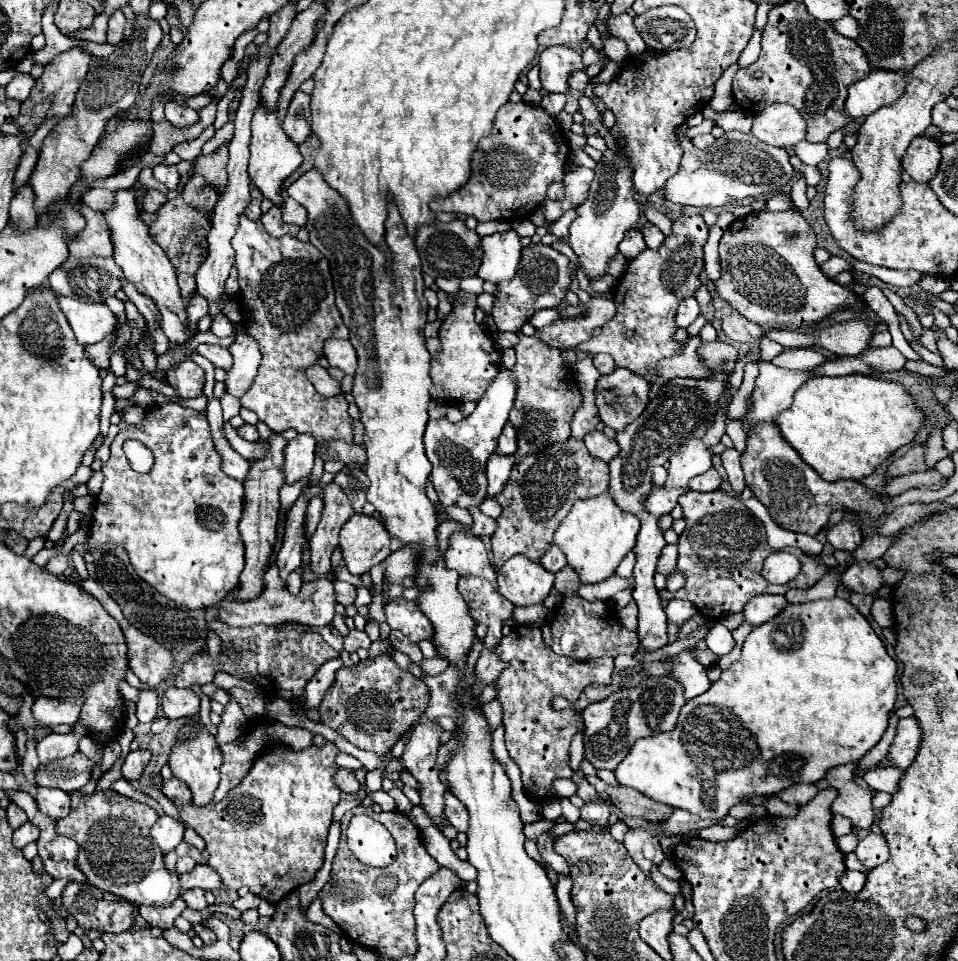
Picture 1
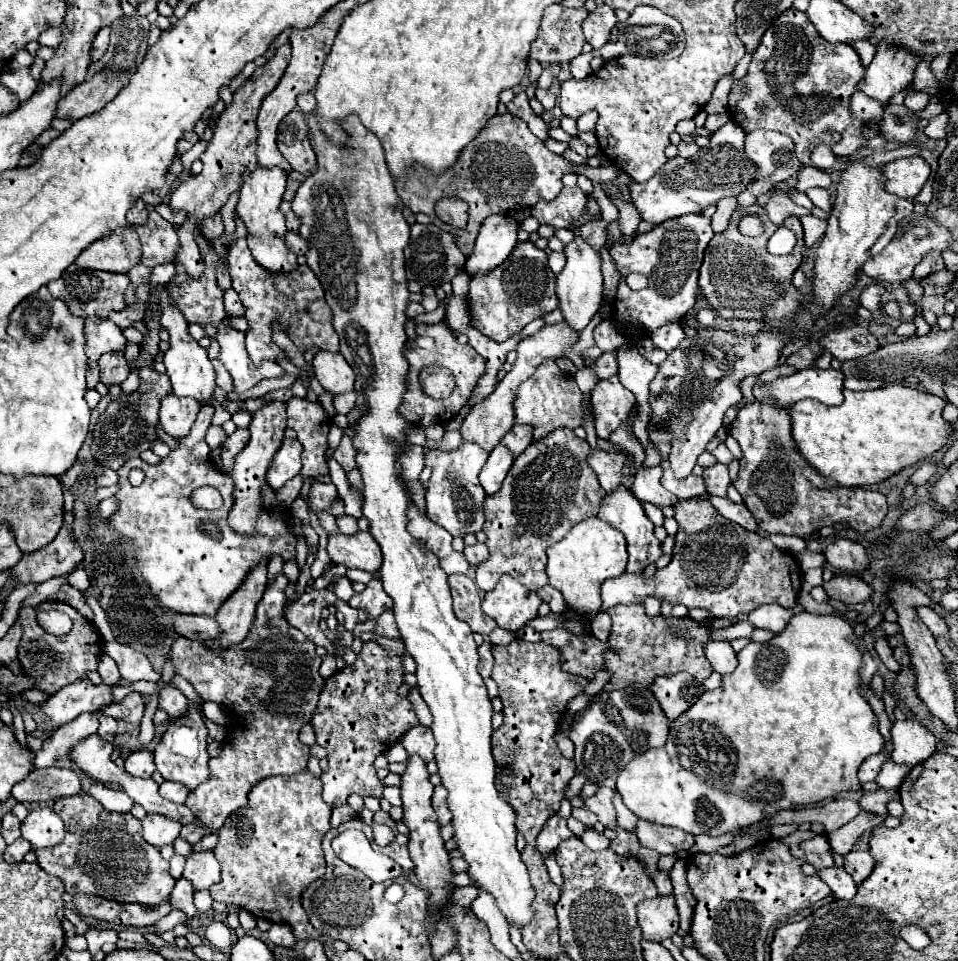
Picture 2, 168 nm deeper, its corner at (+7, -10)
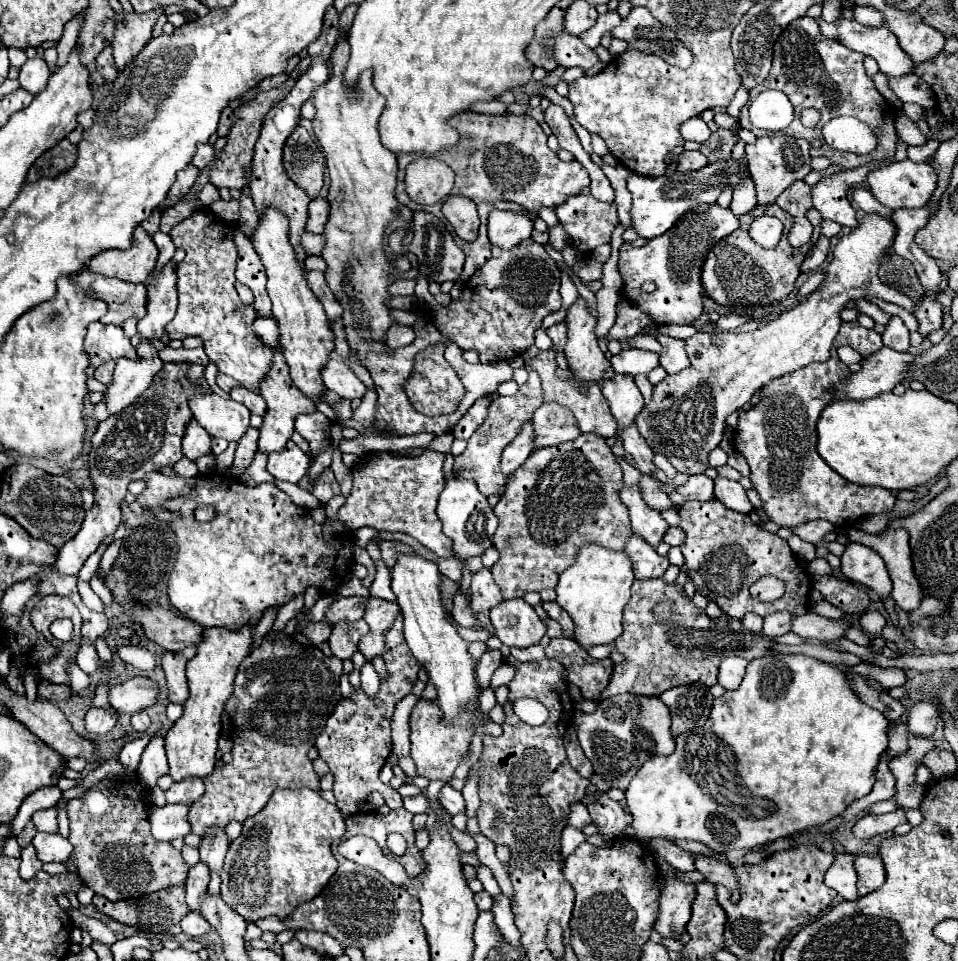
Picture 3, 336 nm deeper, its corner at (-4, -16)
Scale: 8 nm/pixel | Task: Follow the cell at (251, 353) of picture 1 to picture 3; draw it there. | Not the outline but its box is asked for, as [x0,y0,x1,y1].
[166,212,272,394]

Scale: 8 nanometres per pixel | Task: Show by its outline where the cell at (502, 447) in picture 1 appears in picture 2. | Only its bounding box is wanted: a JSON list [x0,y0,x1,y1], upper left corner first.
[501,424,533,456]

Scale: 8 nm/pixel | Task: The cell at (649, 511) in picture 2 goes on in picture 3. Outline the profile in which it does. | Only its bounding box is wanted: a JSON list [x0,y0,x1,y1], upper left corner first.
[620,484,670,546]

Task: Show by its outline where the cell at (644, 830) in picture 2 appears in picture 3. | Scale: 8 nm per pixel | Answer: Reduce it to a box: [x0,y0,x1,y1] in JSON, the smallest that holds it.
[694,854,738,894]

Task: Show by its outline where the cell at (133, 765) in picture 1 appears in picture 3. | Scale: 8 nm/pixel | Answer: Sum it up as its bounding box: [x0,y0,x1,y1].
[136,736,168,788]

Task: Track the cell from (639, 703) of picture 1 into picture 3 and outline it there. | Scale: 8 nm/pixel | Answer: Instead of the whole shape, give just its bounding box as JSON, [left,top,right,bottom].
[576,694,674,790]

